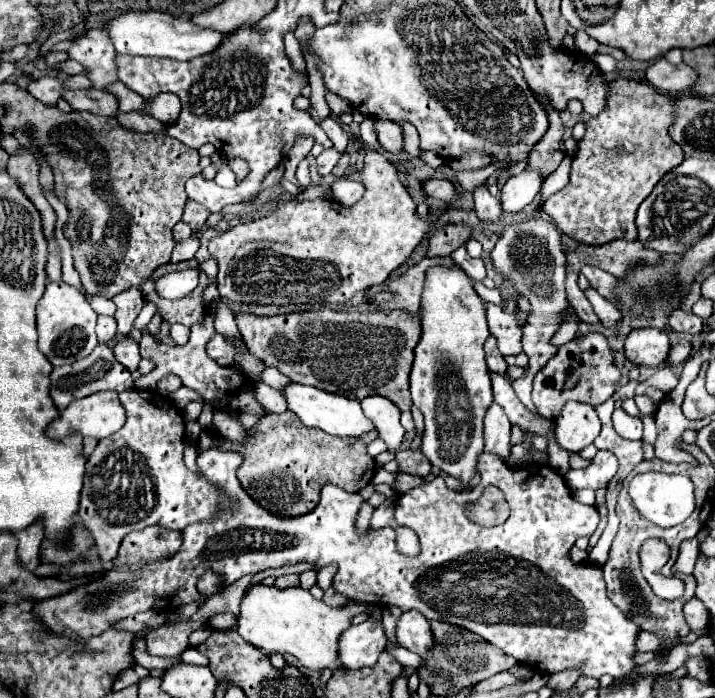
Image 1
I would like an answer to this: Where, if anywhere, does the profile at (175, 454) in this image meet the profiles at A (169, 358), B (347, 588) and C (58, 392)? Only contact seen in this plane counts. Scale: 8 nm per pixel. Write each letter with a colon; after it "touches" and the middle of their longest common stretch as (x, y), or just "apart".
A: touches (144, 389)
B: touches (218, 515)
C: touches (126, 389)

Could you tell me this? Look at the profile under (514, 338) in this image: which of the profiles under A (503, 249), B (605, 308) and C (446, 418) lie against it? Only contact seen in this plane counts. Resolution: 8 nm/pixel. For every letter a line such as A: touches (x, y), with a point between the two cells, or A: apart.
A: touches (521, 337)
B: apart
C: touches (486, 319)

